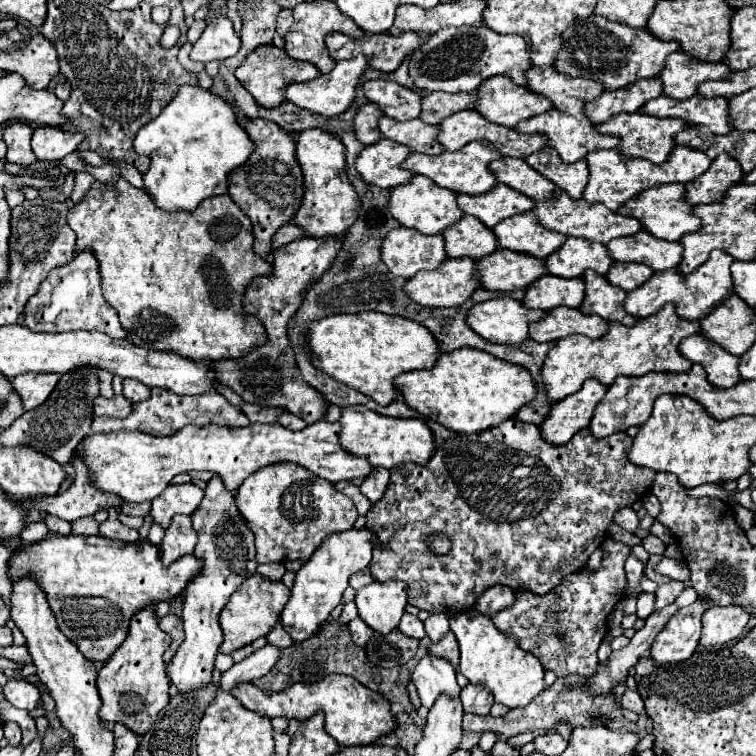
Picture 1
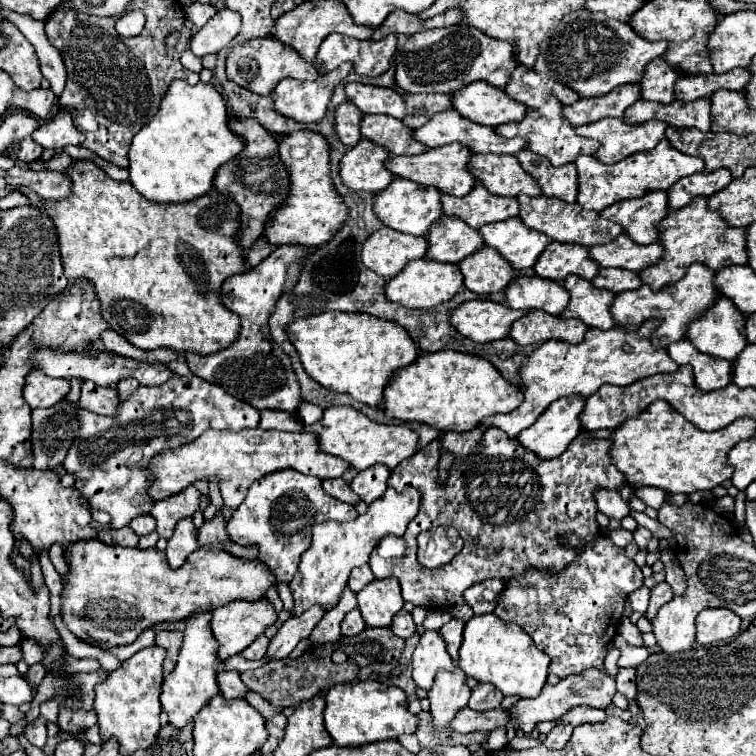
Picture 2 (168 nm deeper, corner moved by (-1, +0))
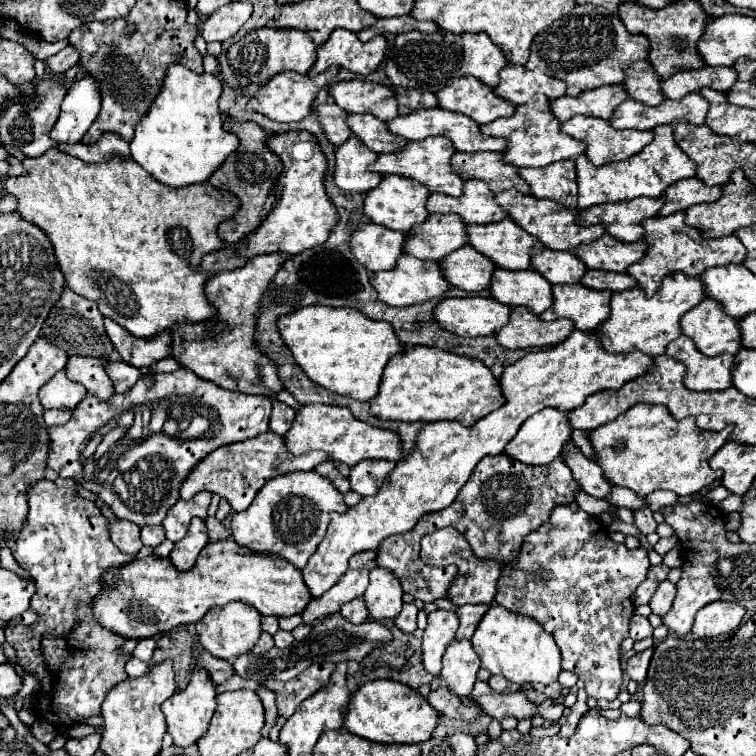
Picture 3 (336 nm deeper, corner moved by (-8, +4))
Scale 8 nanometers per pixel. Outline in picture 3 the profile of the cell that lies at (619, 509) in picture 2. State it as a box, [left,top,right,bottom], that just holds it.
[561,440,611,498]

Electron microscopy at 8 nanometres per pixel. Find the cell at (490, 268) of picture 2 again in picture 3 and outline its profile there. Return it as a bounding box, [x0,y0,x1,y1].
[439,246,495,292]

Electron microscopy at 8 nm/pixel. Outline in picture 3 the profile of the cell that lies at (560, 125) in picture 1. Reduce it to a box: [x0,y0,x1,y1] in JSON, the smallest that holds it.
[481,98,585,168]

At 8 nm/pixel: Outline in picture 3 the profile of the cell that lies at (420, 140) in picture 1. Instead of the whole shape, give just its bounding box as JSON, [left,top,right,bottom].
[347,114,407,152]

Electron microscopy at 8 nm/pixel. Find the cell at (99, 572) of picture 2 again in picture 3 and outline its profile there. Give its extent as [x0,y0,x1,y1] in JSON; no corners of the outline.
[93,538,311,638]

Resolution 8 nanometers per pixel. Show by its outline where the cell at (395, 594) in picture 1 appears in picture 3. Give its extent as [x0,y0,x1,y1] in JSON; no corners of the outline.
[365,568,403,620]

